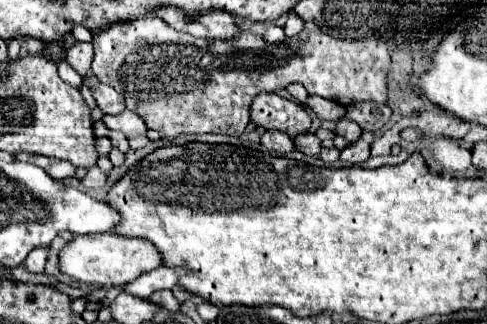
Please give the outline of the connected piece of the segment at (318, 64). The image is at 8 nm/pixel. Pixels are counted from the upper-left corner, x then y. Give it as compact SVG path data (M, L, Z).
M141 18L135 22L115 24L99 34L93 40L95 60L93 72L103 82L113 86L125 96L127 110L139 114L147 128L165 134L173 140L181 134L227 134L241 136L249 124L249 106L259 92L275 92L287 88L293 82L299 82L307 88L311 96L321 96L339 104L353 104L359 100L387 102L387 70L389 70L389 52L387 42L379 38L365 38L355 42L345 42L331 38L321 32L313 22L305 22L305 28L299 36L287 38L281 46L271 46L263 38L239 30L239 36L231 42L227 40L201 40L187 32L177 32L167 26L161 18Z

